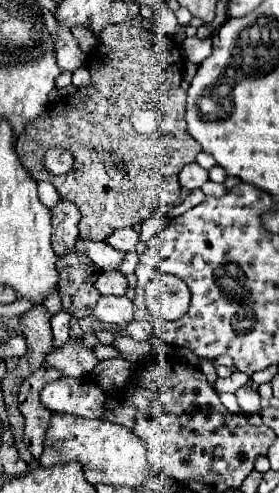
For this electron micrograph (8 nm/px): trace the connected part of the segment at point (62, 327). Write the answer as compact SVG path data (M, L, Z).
M58 312L52 318L52 332L54 332L54 350L60 350L62 346L66 346L66 342L70 342L70 328L68 328L68 320L70 314L66 312Z

